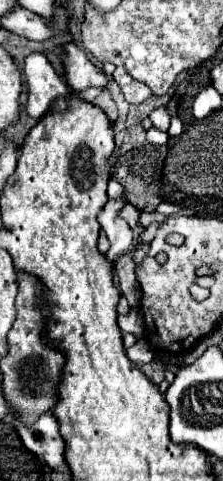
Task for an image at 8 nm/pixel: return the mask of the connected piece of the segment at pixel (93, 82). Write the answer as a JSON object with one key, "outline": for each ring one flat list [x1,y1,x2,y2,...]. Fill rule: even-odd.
{"outline":[[65,44,61,50,61,60,65,64,65,76,67,84,73,90,85,90,89,86,107,88,109,76,97,68,83,50,79,50,75,44]]}

